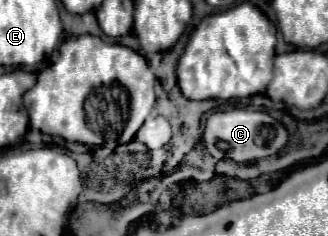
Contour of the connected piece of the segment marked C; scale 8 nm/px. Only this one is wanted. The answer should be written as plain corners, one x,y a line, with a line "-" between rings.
232,109
212,113
204,129
204,145
214,159
232,159
236,163
248,163
278,153
288,143
288,131
280,121
264,111

